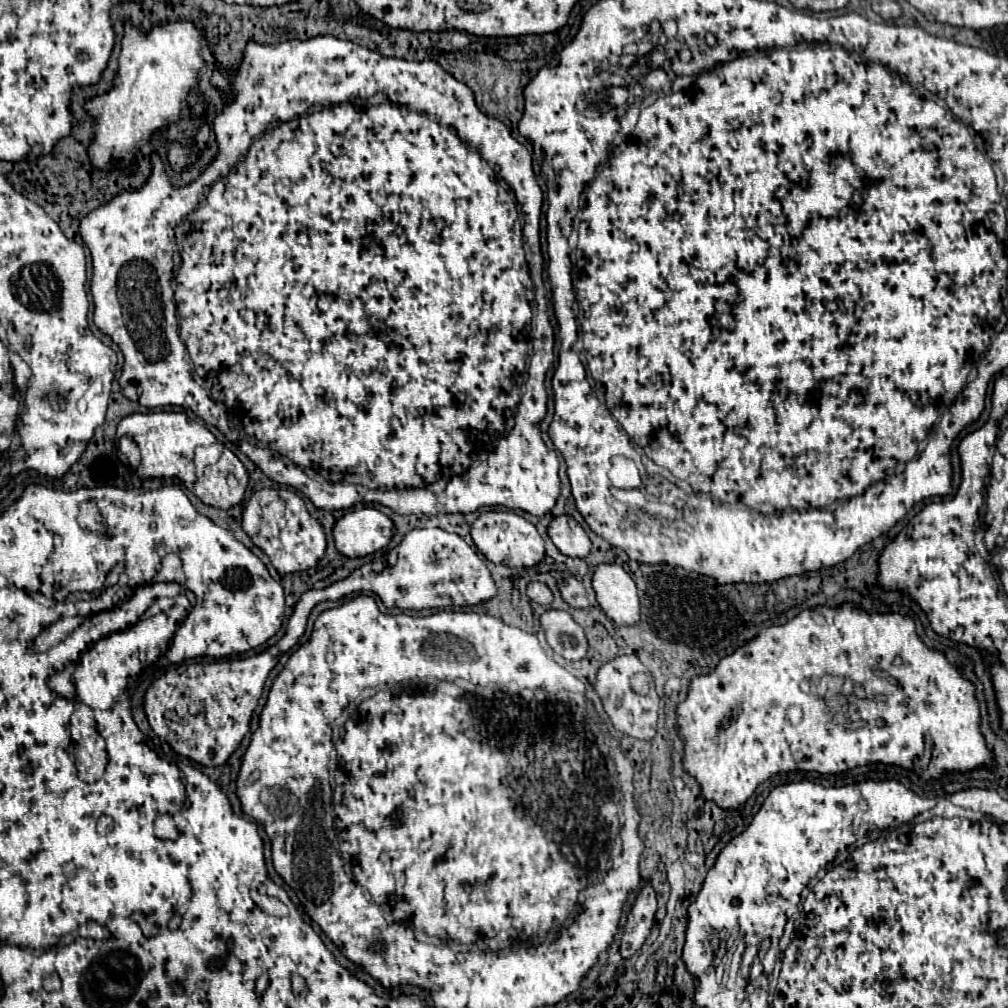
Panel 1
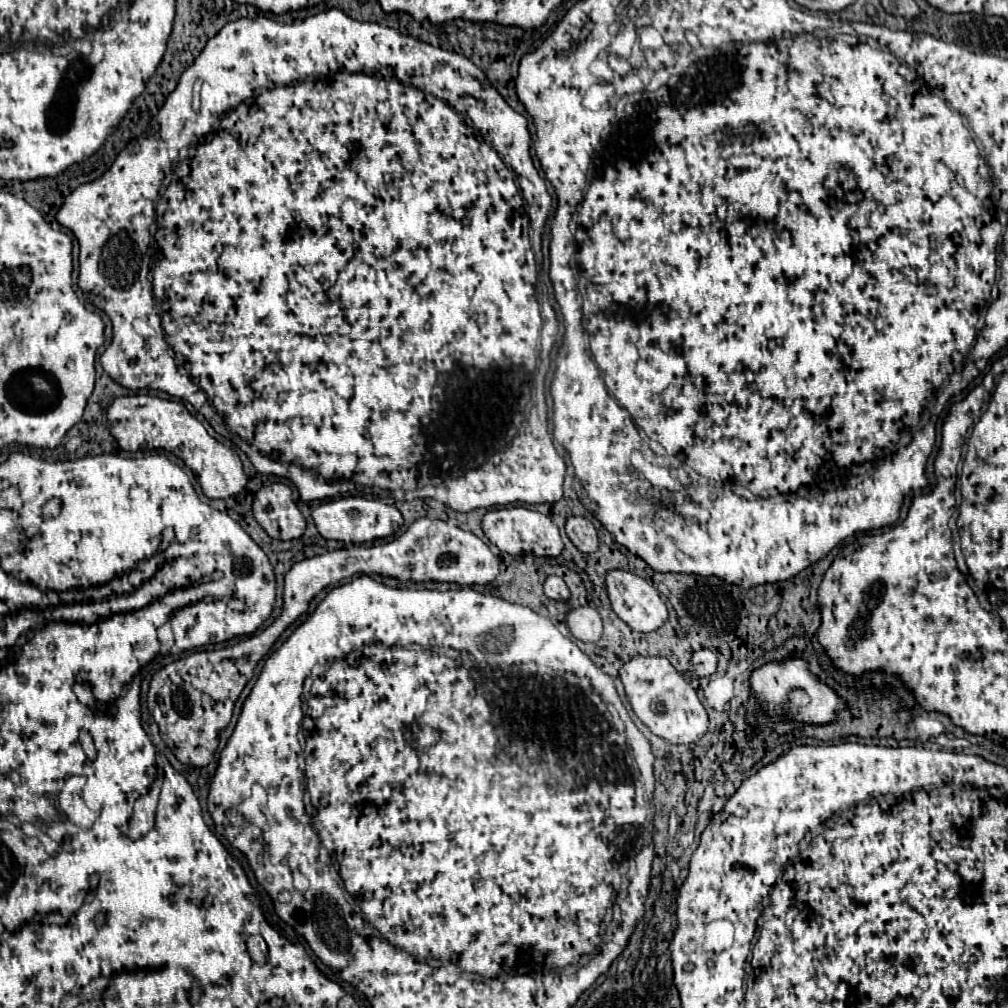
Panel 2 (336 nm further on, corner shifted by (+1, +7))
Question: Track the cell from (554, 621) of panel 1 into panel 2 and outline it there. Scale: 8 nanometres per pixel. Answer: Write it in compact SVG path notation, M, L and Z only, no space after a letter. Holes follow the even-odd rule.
M591 605L571 609L567 615L567 625L569 625L571 633L581 641L599 641L599 637L603 633L601 617L599 617L597 609L593 609Z

